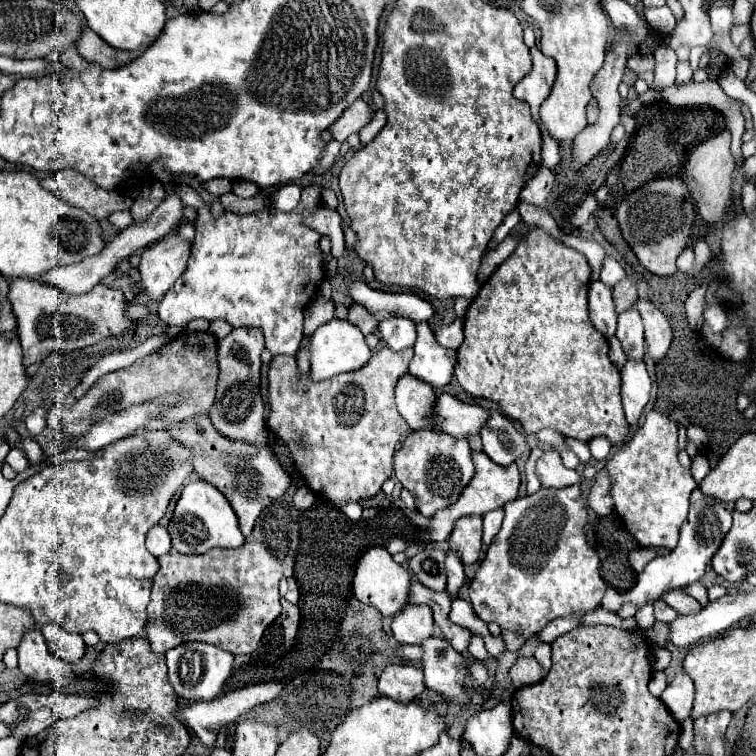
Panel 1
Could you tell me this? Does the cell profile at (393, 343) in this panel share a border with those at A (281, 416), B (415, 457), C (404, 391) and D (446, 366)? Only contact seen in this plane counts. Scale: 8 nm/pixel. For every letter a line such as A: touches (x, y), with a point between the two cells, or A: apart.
A: touches (397, 350)
B: apart
C: apart
D: touches (416, 334)

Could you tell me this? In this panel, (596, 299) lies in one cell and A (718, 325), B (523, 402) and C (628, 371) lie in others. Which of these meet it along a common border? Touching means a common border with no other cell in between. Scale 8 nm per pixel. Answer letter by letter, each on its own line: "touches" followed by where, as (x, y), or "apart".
A: apart
B: touches (589, 318)
C: apart

